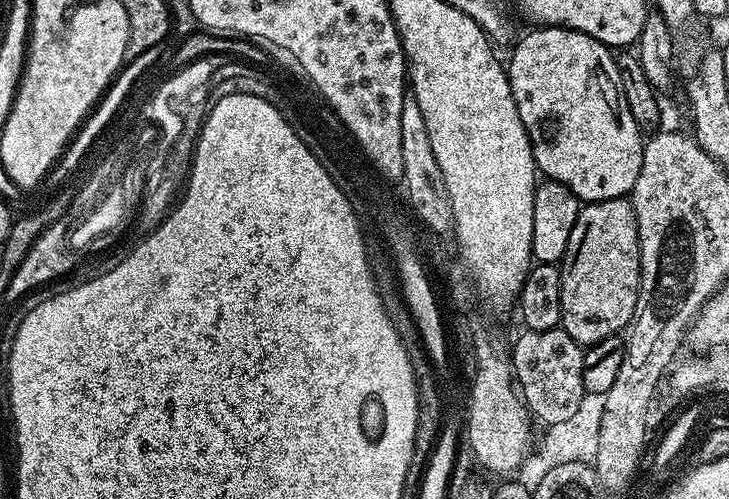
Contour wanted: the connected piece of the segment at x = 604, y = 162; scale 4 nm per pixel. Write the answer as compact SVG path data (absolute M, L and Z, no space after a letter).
M536 26L528 32L516 44L512 57L506 60L506 71L510 90L514 94L514 102L518 106L518 118L522 118L522 126L526 126L526 134L532 143L532 153L536 159L536 166L541 177L549 180L557 180L562 186L566 186L582 202L594 200L619 200L627 197L632 191L634 182L640 177L642 166L642 154L644 153L645 137L642 129L635 124L630 107L626 104L626 95L623 94L619 80L619 70L616 65L616 56L613 49L607 48L602 42L590 38L590 34L582 34L573 28L549 28L547 26Z

